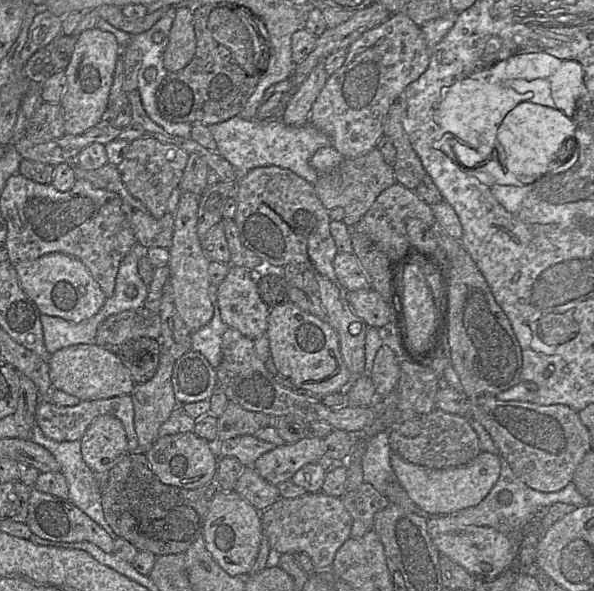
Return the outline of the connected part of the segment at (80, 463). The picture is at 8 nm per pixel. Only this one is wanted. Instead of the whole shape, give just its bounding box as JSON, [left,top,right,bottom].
[30,424,119,541]

